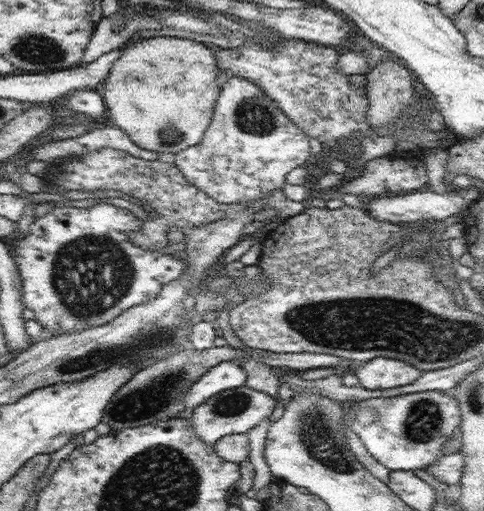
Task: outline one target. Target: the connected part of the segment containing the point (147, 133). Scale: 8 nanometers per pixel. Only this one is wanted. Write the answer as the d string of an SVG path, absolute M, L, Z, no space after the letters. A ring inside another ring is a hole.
M158 37L144 39L142 42L137 42L132 46L128 46L123 51L123 55L113 64L110 69L110 74L107 80L103 82L101 87L105 89L103 94L104 104L109 115L109 120L113 122L115 126L118 126L139 148L145 148L145 150L151 150L151 152L172 152L175 154L187 147L199 144L209 123L211 123L211 117L213 117L215 102L220 96L221 84L215 80L217 74L220 73L220 69L217 65L217 60L214 56L214 51L211 50L207 45L196 42L195 40L186 40L185 38L169 38L169 37Z

